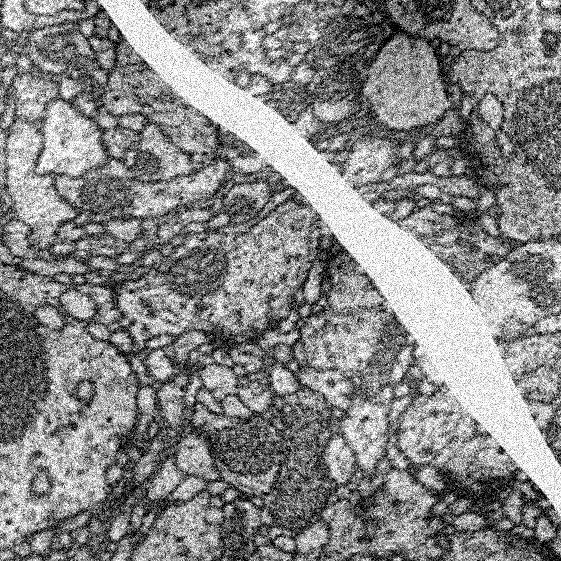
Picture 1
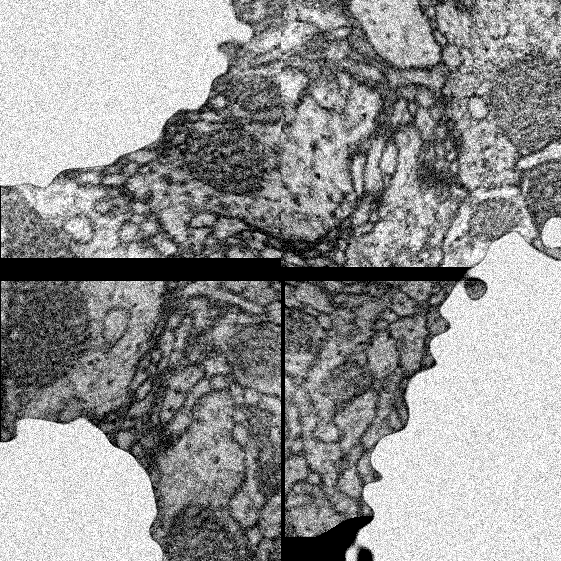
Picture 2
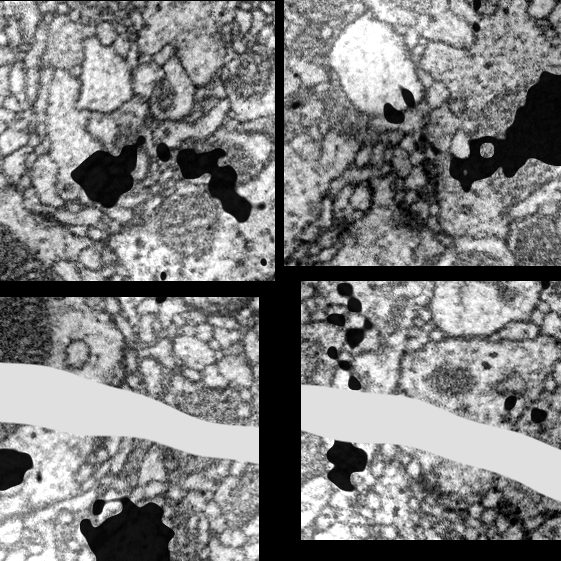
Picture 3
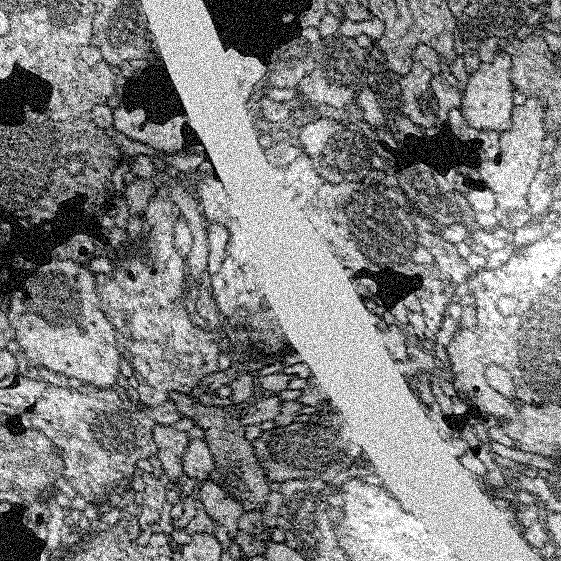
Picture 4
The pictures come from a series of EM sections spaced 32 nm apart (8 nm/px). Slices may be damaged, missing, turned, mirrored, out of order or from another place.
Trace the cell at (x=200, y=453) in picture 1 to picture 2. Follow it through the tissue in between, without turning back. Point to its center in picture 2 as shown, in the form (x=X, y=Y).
(x=212, y=364)

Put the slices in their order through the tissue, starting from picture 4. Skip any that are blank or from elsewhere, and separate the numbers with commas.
4, 2, 3, 1

